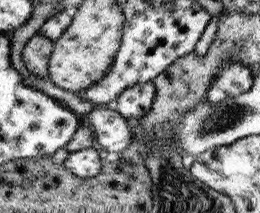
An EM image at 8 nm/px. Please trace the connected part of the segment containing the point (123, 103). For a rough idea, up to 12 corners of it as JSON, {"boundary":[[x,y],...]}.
{"boundary":[[153,82],[122,90],[114,103],[126,119],[141,118],[151,111]]}

